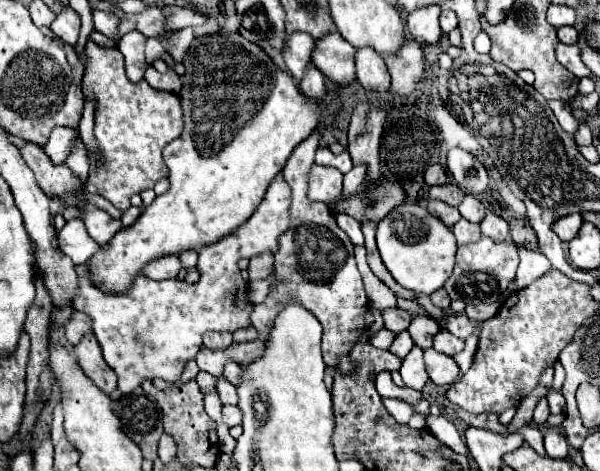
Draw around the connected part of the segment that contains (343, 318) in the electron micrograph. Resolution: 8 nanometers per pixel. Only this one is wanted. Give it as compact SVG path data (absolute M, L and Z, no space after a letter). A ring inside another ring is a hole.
M314 131L304 143L296 147L296 151L286 161L282 175L288 181L292 189L292 205L290 205L290 229L284 231L278 239L278 251L274 253L274 271L272 277L278 279L272 287L268 297L262 305L256 305L252 311L252 323L258 331L258 339L250 343L232 343L228 349L208 349L202 345L202 349L196 355L196 363L200 371L208 371L210 375L220 375L226 361L232 359L240 365L246 365L254 361L262 353L262 343L268 337L268 331L272 327L272 321L278 313L278 309L284 307L286 301L298 301L304 305L310 313L316 315L316 319L322 323L322 355L324 363L328 367L334 367L336 359L344 353L348 353L354 343L360 337L362 329L362 313L368 309L368 299L362 287L362 279L354 261L354 245L350 239L342 233L342 229L336 225L336 219L332 217L330 209L322 203L312 203L306 195L308 191L308 171L314 165L314 153L318 149L318 131Z

